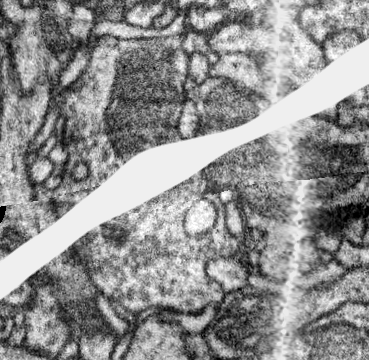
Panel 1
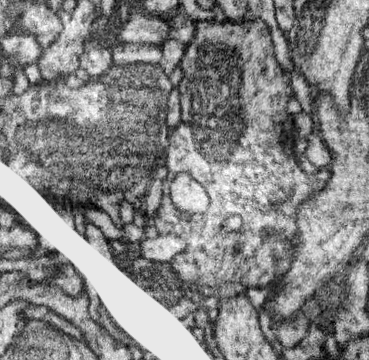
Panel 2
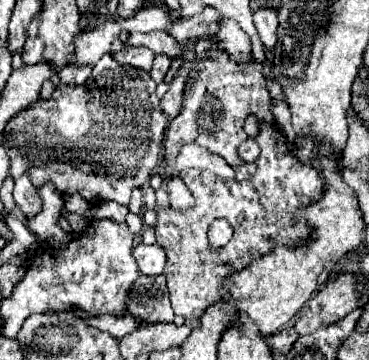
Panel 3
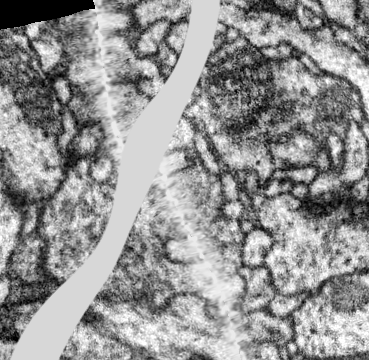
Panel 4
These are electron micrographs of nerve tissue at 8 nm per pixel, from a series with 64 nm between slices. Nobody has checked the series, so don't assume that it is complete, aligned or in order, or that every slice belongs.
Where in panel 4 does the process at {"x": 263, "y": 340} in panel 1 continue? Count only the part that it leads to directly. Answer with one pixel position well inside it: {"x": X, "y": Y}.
{"x": 260, "y": 293}

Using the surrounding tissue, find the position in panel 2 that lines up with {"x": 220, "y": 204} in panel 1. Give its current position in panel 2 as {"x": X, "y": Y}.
{"x": 168, "y": 184}

